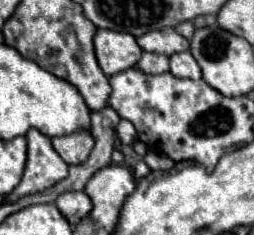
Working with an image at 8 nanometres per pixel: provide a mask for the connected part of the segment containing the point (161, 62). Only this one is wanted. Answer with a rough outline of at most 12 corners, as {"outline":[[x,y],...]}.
{"outline":[[145,51],[135,67],[167,73],[169,57]]}

